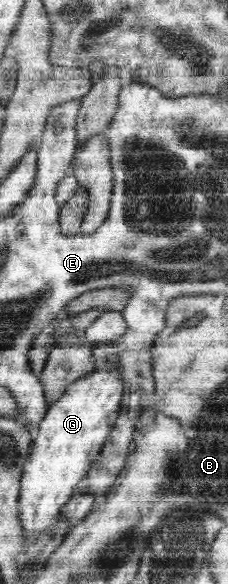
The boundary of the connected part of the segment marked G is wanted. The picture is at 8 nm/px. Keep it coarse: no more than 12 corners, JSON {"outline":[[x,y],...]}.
{"outline":[[116,368],[71,383],[34,428],[24,537],[74,497],[116,423]]}

